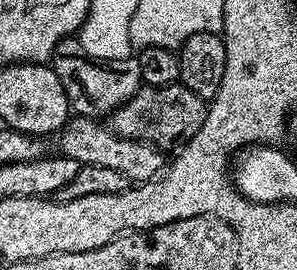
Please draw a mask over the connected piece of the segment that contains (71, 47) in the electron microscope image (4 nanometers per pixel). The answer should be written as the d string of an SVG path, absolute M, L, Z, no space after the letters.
M77 32L68 40L57 45L57 51L51 59L51 66L57 71L59 80L67 94L70 109L78 116L103 118L112 115L114 110L122 106L142 86L141 69L136 55L128 58L93 58L89 50L85 50L85 42Z

